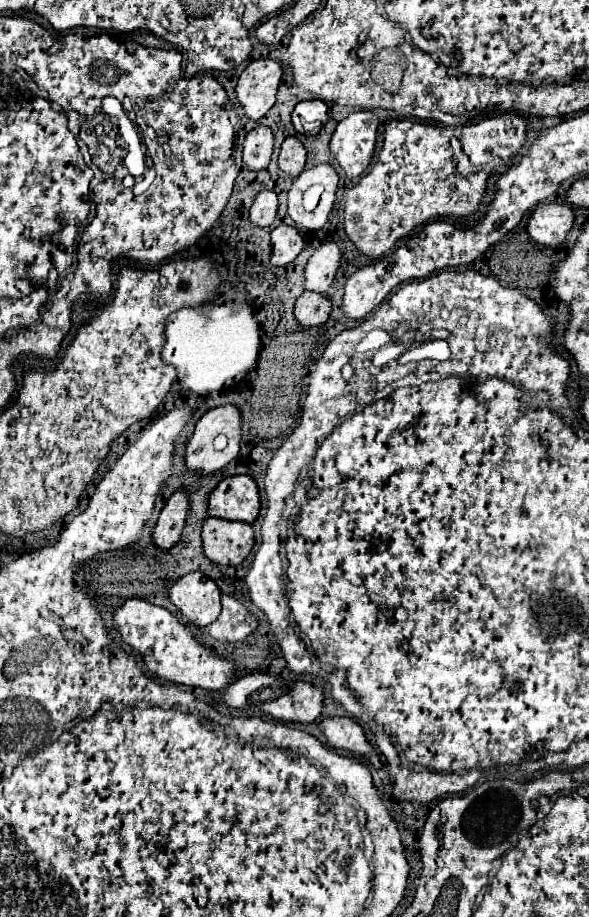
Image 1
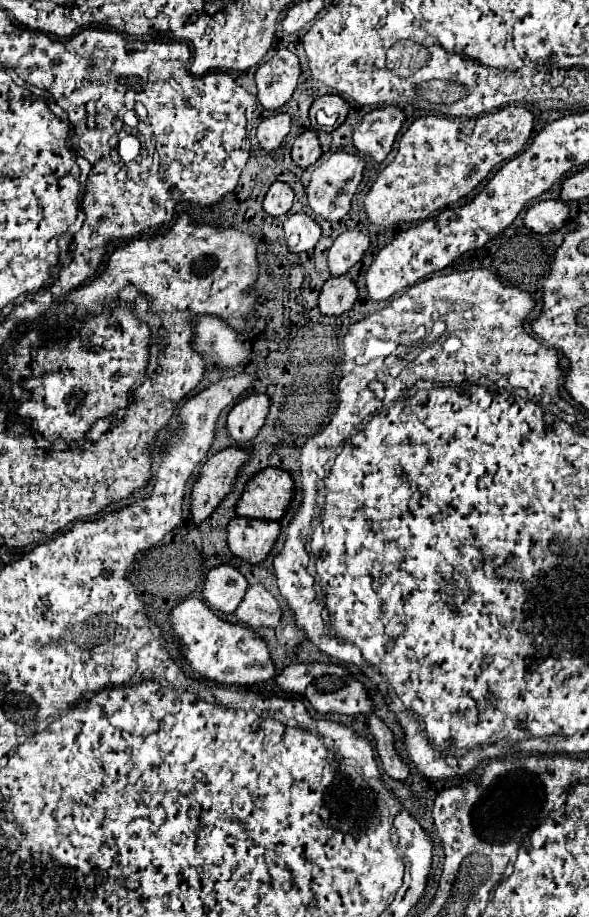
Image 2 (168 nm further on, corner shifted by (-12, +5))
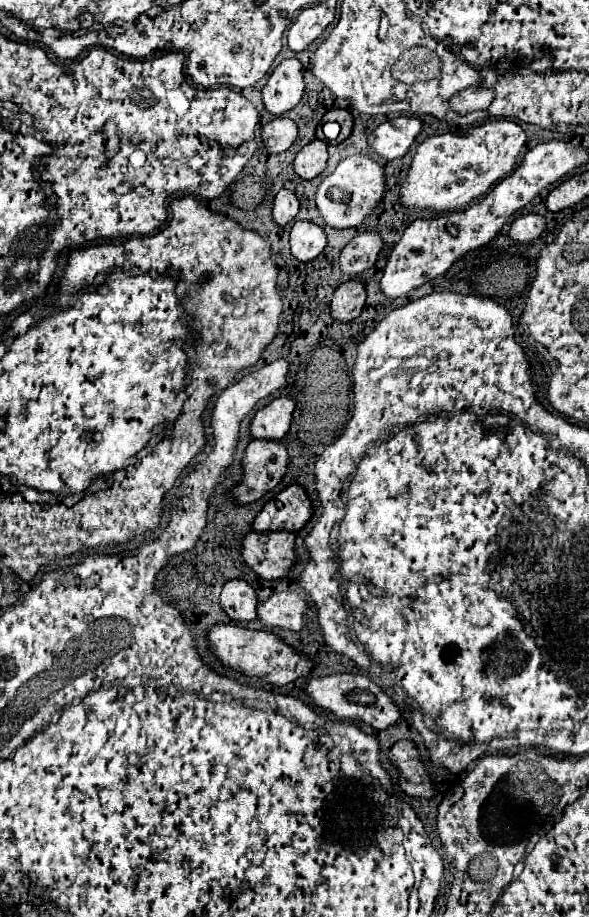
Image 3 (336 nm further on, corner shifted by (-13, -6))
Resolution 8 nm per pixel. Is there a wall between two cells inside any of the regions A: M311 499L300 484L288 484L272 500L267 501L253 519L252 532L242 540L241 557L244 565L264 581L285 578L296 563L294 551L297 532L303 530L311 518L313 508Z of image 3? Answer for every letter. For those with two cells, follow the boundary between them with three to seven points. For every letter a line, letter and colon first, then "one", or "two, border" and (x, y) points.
A: two, border (252, 531), (284, 529), (296, 534)

